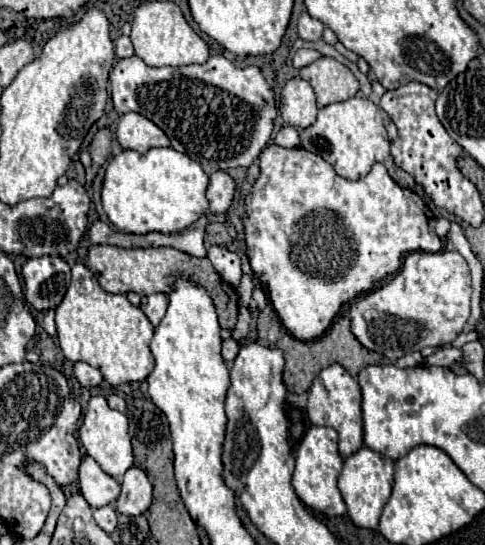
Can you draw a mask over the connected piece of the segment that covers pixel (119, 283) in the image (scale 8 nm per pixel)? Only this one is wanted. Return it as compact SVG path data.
M91 246L87 254L87 268L95 274L101 288L111 294L153 294L153 292L169 292L173 278L193 278L193 282L205 286L213 304L217 306L219 324L223 328L233 328L237 322L237 302L239 296L235 288L225 284L221 276L213 270L213 264L207 258L195 258L175 248L117 248L117 246Z

